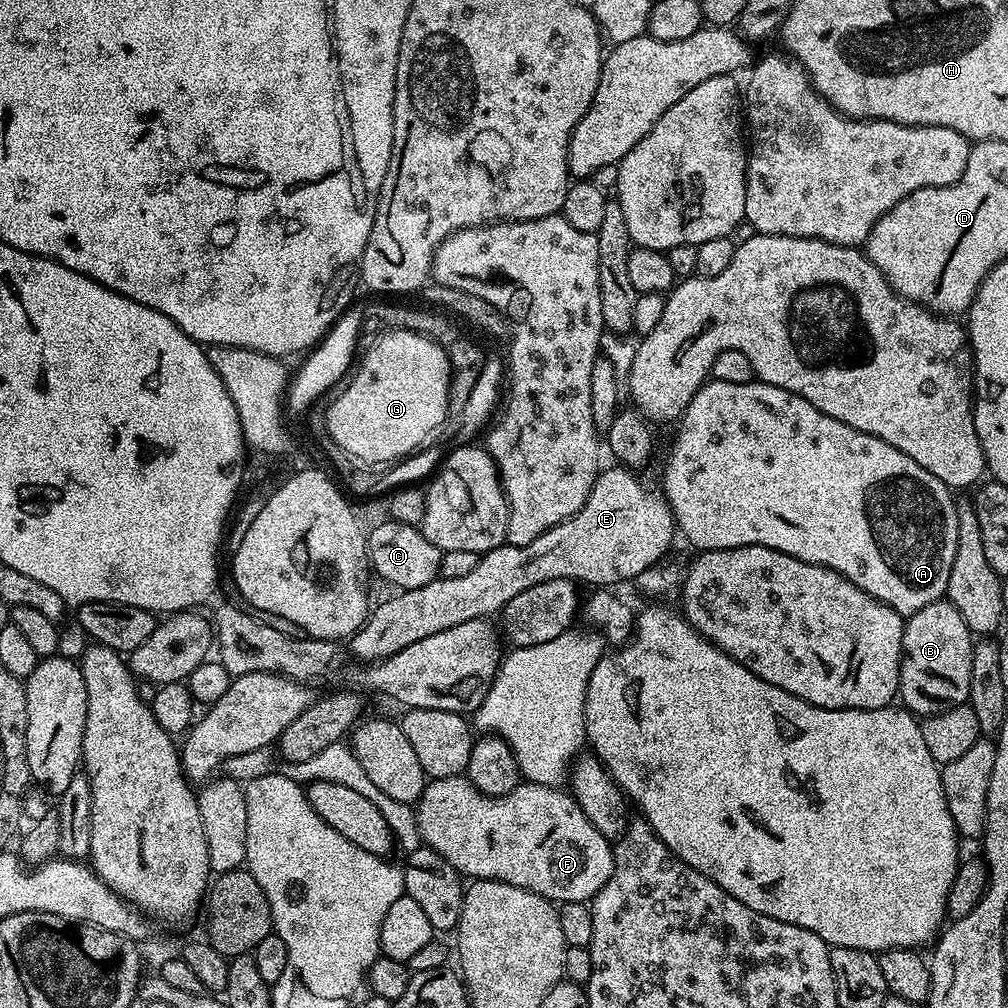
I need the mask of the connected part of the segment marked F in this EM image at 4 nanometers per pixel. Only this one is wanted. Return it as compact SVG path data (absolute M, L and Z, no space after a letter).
M451 776L445 780L432 780L425 783L424 792L420 795L419 801L415 805L416 825L420 831L421 841L438 854L442 854L442 858L446 858L446 862L450 862L450 866L454 866L454 870L459 872L461 877L478 880L505 880L512 886L522 886L526 890L538 893L539 896L544 896L547 900L553 902L566 904L570 902L588 902L609 881L610 874L613 873L613 845L611 841L596 830L572 794L562 791L564 790L553 785L521 782L514 790L510 790L510 794L494 797L479 792L464 776Z

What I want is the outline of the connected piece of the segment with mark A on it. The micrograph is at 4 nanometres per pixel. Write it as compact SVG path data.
M709 379L686 406L684 415L678 421L678 427L680 429L677 430L676 437L672 440L672 449L668 452L668 461L664 464L662 491L668 499L679 535L685 536L696 550L741 548L751 544L773 548L802 562L834 570L840 576L854 582L854 586L858 586L866 594L878 598L883 604L890 605L899 616L905 618L922 610L922 606L930 606L930 602L945 599L950 582L950 570L954 566L954 554L958 554L958 514L957 501L952 500L953 489L946 487L938 478L934 478L930 470L922 470L922 466L918 466L914 458L906 458L906 454L890 446L890 442L882 442L882 438L874 438L874 434L854 430L854 426L846 426L846 422L838 422L838 418L822 414L818 406L806 402L806 398L798 394L790 394L778 386L759 382L739 384Z

